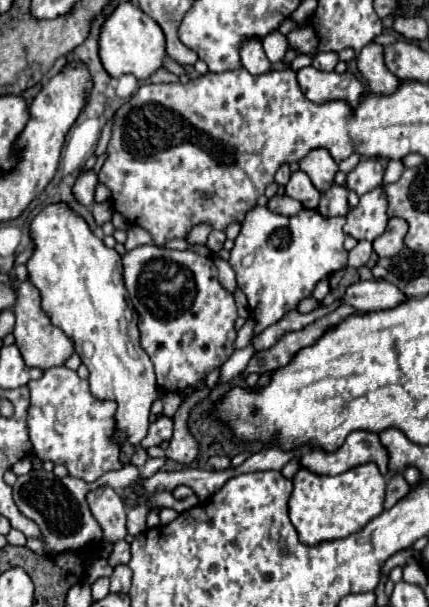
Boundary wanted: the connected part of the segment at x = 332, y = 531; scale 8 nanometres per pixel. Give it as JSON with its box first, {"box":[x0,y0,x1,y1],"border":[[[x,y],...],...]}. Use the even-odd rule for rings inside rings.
{"box":[290,462,386,544],"border":[[[374,462],[356,466],[338,476],[314,474],[308,468],[300,468],[294,476],[294,492],[290,496],[290,520],[298,530],[300,542],[304,544],[320,544],[326,540],[346,538],[358,530],[362,530],[374,516],[378,516],[384,508],[384,488],[386,478],[380,474]]]}

